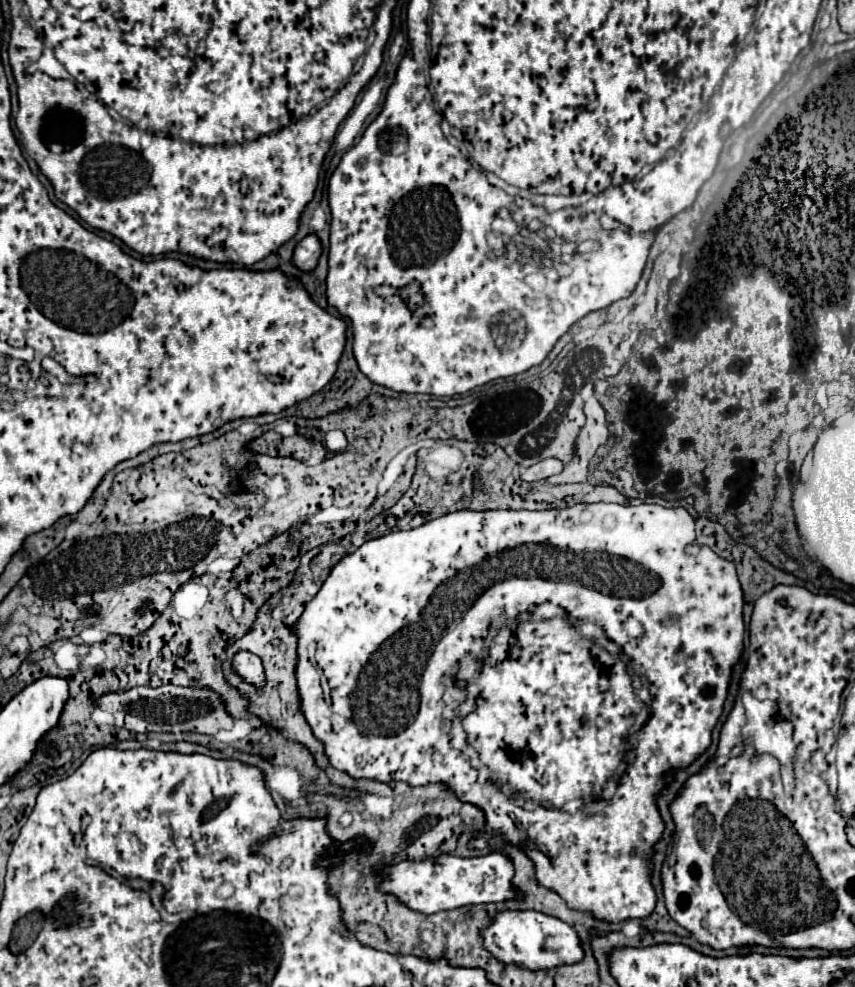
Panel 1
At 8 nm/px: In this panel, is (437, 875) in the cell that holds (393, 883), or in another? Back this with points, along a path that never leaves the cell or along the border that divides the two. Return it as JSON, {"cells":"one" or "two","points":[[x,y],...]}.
{"cells":"one","points":[[434,885]]}

